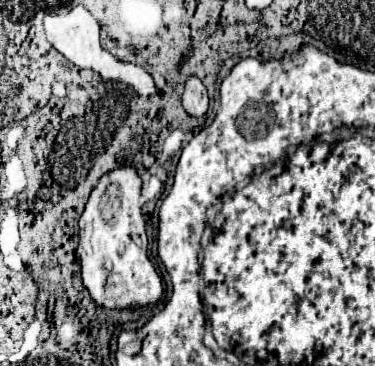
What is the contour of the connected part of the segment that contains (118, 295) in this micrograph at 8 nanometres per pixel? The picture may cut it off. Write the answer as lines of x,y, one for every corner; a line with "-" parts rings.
121,167
101,177
79,219
79,257
83,285
105,309
135,309
157,303
163,295
159,273
147,255
145,219
139,205
141,179
133,167

